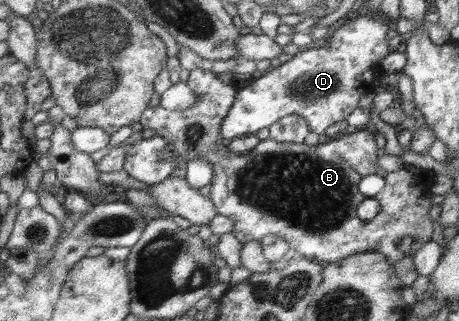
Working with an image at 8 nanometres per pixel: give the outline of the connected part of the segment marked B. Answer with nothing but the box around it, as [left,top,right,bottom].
[139,67,438,265]

